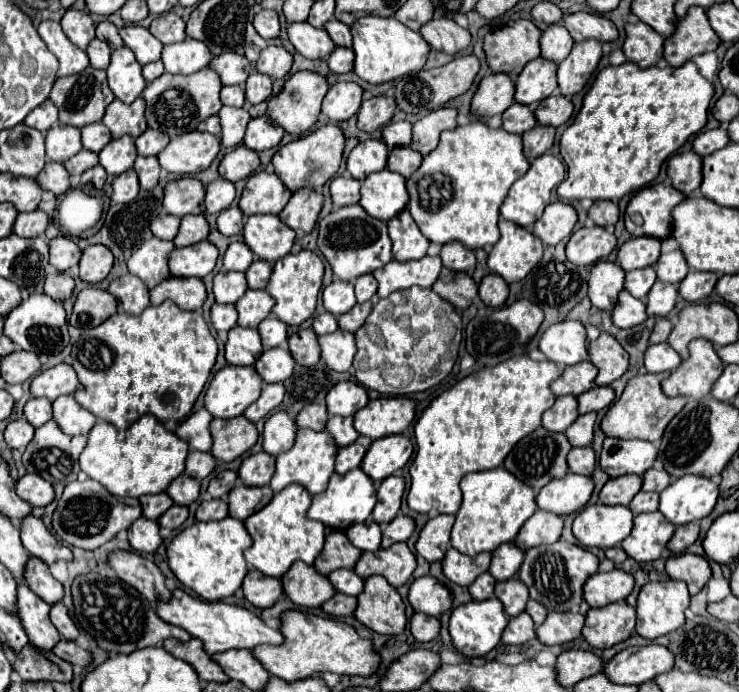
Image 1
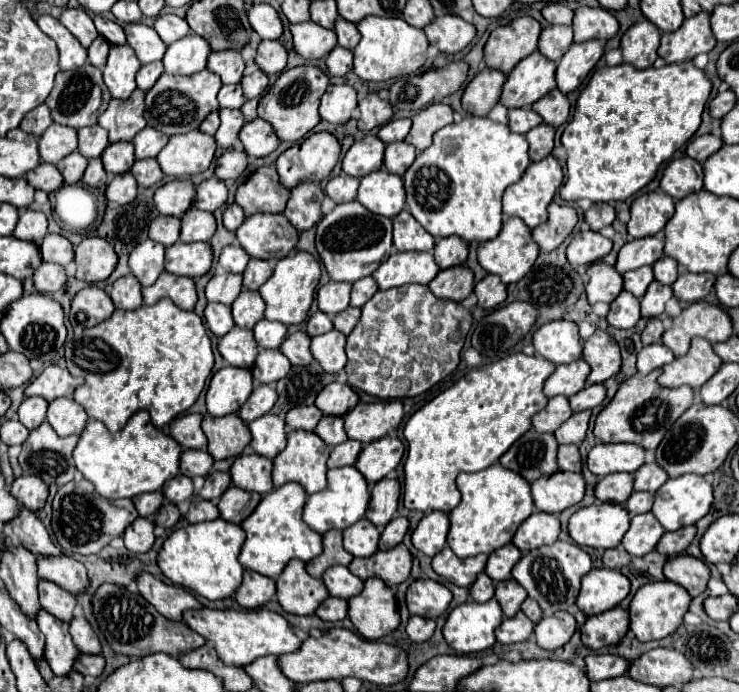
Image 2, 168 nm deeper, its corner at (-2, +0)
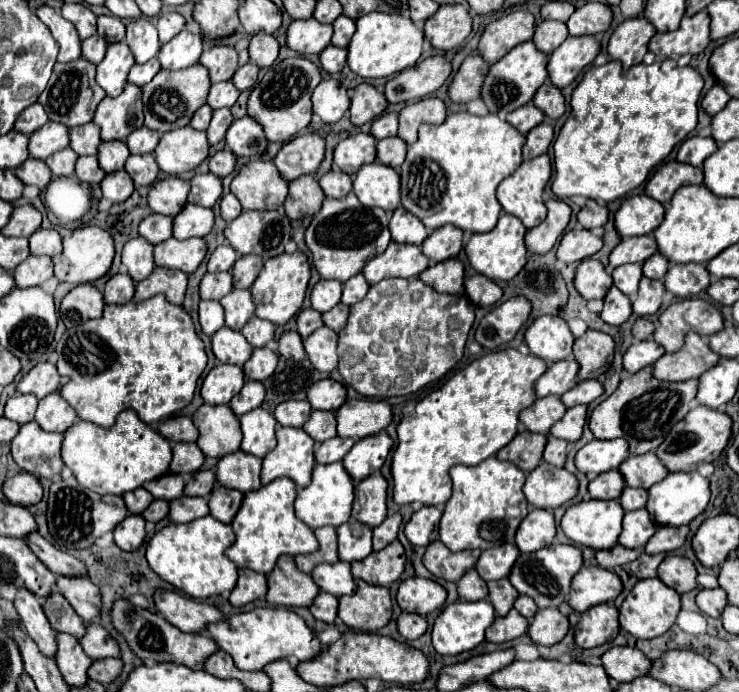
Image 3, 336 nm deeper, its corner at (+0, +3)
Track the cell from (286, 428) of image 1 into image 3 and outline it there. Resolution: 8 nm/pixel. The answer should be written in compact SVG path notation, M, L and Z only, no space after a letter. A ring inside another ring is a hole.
M256 408L254 412L240 416L240 424L244 432L244 440L240 448L244 452L264 458L276 446L276 436L274 436L276 418L270 412Z

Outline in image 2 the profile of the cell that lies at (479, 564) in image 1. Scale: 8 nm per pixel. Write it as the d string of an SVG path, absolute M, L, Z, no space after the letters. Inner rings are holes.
M444 547L438 555L432 559L432 569L446 581L458 585L458 587L470 587L480 571L486 567L488 555L476 555L460 559L456 557L450 547Z

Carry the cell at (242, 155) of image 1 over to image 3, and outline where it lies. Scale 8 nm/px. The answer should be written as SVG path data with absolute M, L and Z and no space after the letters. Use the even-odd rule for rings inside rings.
M222 150L222 152L216 152L208 166L210 166L210 172L216 174L218 178L224 178L228 176L232 170L234 170L234 164L236 164L236 156L230 152L230 150Z

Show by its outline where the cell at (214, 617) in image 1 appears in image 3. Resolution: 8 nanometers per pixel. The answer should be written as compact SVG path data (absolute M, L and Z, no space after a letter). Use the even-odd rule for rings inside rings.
M254 608L240 612L224 622L208 626L212 640L226 650L240 670L262 670L266 664L286 658L292 662L306 662L322 652L322 644L306 622L292 610L286 608Z

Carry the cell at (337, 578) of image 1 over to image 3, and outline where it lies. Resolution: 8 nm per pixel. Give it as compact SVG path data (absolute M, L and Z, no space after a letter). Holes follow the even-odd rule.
M334 562L334 564L320 564L312 570L312 580L322 592L330 592L334 596L354 594L356 580L352 578L348 562Z

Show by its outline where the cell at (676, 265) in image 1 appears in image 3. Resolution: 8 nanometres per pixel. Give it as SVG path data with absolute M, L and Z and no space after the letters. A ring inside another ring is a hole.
M654 252L644 264L642 264L642 274L650 280L664 280L668 272L668 260L660 254L660 252Z

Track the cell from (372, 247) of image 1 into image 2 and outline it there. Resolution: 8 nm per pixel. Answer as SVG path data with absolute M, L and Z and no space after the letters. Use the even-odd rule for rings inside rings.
M358 201L340 203L316 225L316 249L332 281L354 283L372 275L372 271L390 257L392 221L388 217L366 211L366 207L362 207Z

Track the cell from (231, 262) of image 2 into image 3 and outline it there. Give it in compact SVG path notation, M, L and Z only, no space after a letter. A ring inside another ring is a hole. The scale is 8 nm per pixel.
M222 244L212 252L206 268L208 272L228 272L234 262L236 262L236 250L228 244Z

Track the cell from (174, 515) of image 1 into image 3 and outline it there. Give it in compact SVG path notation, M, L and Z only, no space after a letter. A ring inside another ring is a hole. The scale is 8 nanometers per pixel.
M152 500L152 504L142 512L144 520L150 520L150 522L160 522L162 518L168 516L168 502L166 500Z

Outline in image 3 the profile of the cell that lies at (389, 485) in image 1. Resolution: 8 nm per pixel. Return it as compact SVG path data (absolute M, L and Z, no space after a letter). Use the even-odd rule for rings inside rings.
M372 474L354 486L354 506L358 506L356 520L374 528L386 518L386 480Z

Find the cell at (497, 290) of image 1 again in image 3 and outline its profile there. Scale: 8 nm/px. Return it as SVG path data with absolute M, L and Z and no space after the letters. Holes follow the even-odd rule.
M482 274L466 278L464 288L466 288L466 296L476 306L494 306L502 298L500 286Z

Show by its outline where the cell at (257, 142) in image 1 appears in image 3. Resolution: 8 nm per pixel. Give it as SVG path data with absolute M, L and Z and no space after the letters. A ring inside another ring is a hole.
M250 116L234 120L226 132L226 146L236 156L246 156L246 158L262 156L266 144L268 140L264 136L264 128Z

